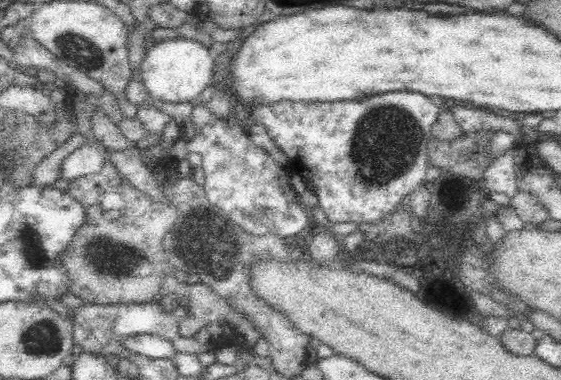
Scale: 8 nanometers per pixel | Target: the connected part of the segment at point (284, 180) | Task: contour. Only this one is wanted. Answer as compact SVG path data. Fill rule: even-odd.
M211 119L201 133L187 139L187 151L203 157L207 177L203 187L211 207L219 207L243 231L253 235L273 233L289 243L299 241L299 237L311 231L313 221L307 217L299 195L289 187L291 175L265 149L251 141L245 119Z

